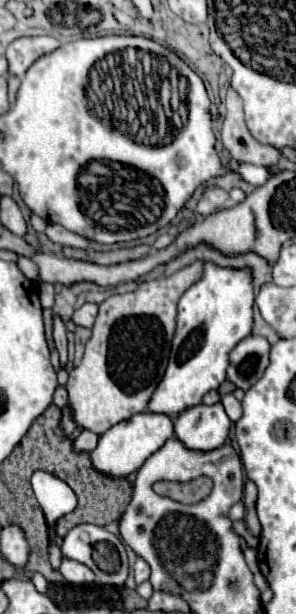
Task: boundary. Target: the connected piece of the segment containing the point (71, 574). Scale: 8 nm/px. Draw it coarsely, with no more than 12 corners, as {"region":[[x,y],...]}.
{"region":[[63,559],[59,571],[69,583],[95,581],[87,565]]}

